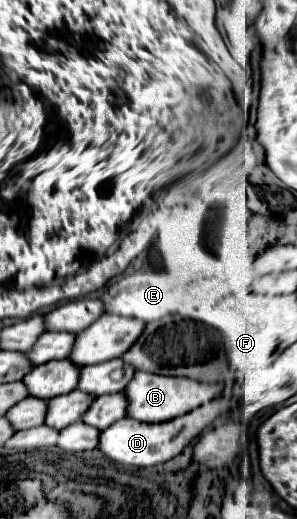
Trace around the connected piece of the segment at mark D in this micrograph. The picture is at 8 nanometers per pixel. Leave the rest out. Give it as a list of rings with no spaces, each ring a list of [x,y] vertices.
[[[213,399],[193,411],[189,411],[187,415],[181,415],[177,419],[171,419],[167,423],[139,423],[135,419],[123,417],[115,423],[111,423],[105,431],[99,433],[99,443],[97,449],[109,457],[115,463],[121,465],[133,465],[133,467],[149,467],[149,465],[157,465],[157,463],[165,463],[169,459],[173,459],[175,455],[179,455],[183,451],[185,445],[189,445],[217,415],[221,415],[223,411],[227,411],[231,407],[231,401],[227,399]]]

